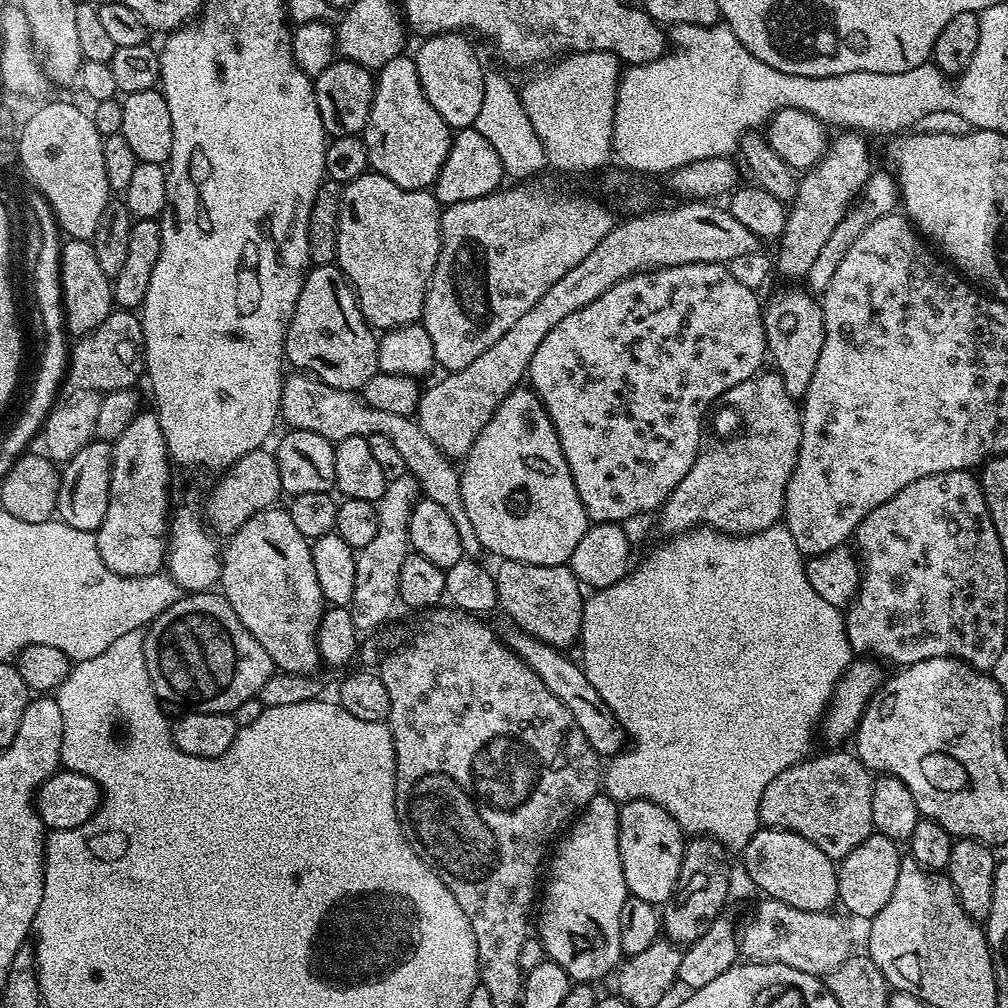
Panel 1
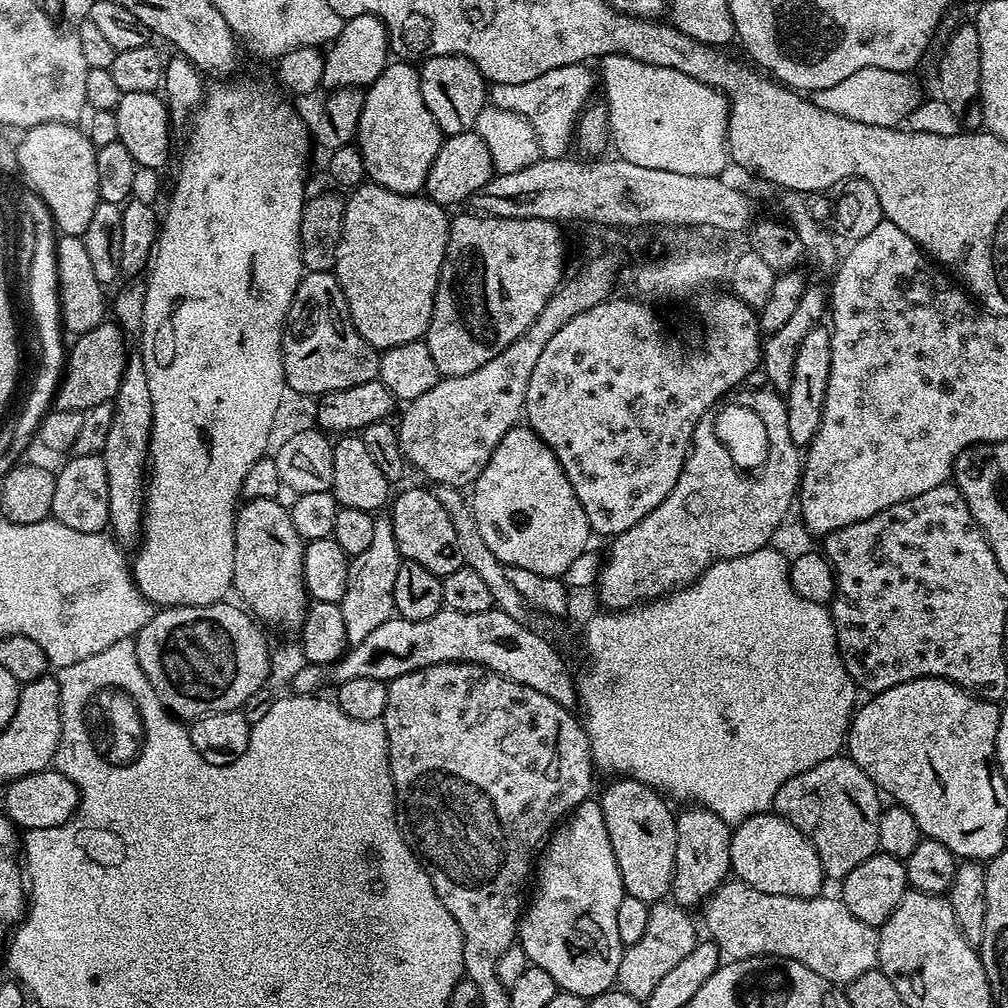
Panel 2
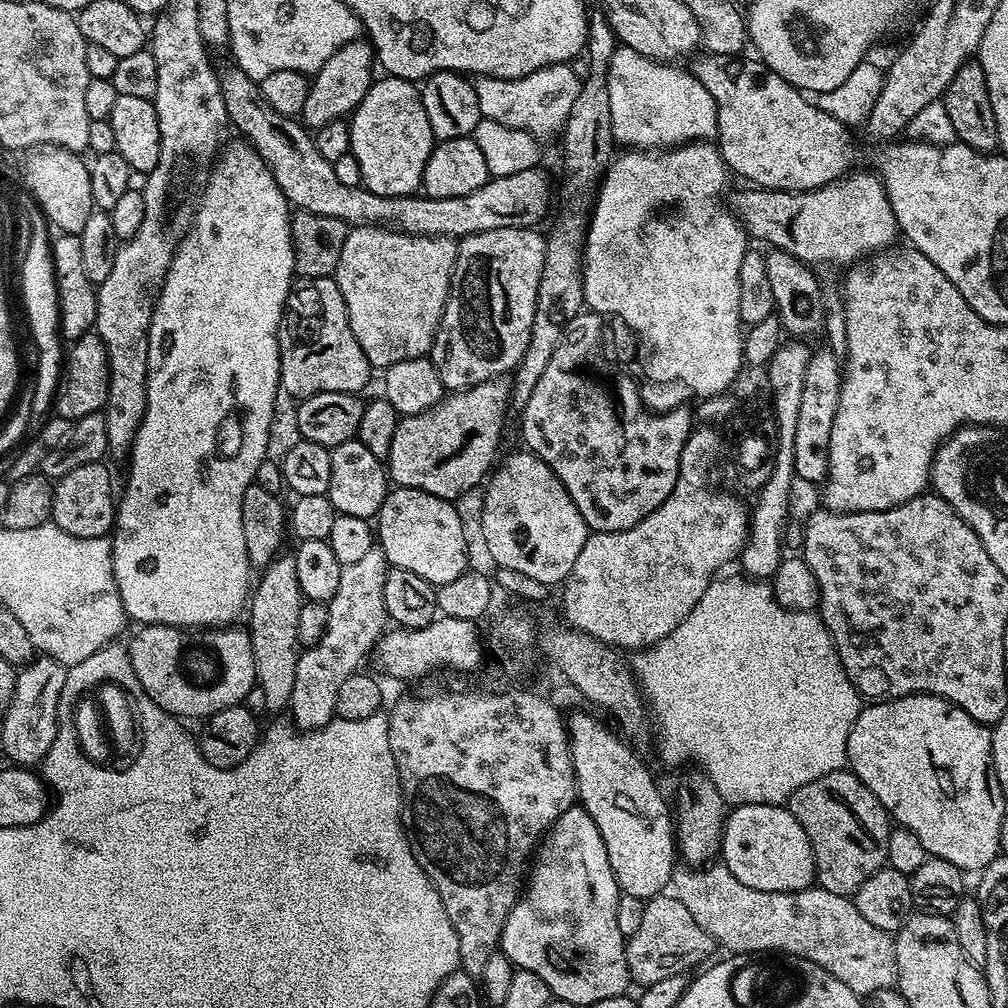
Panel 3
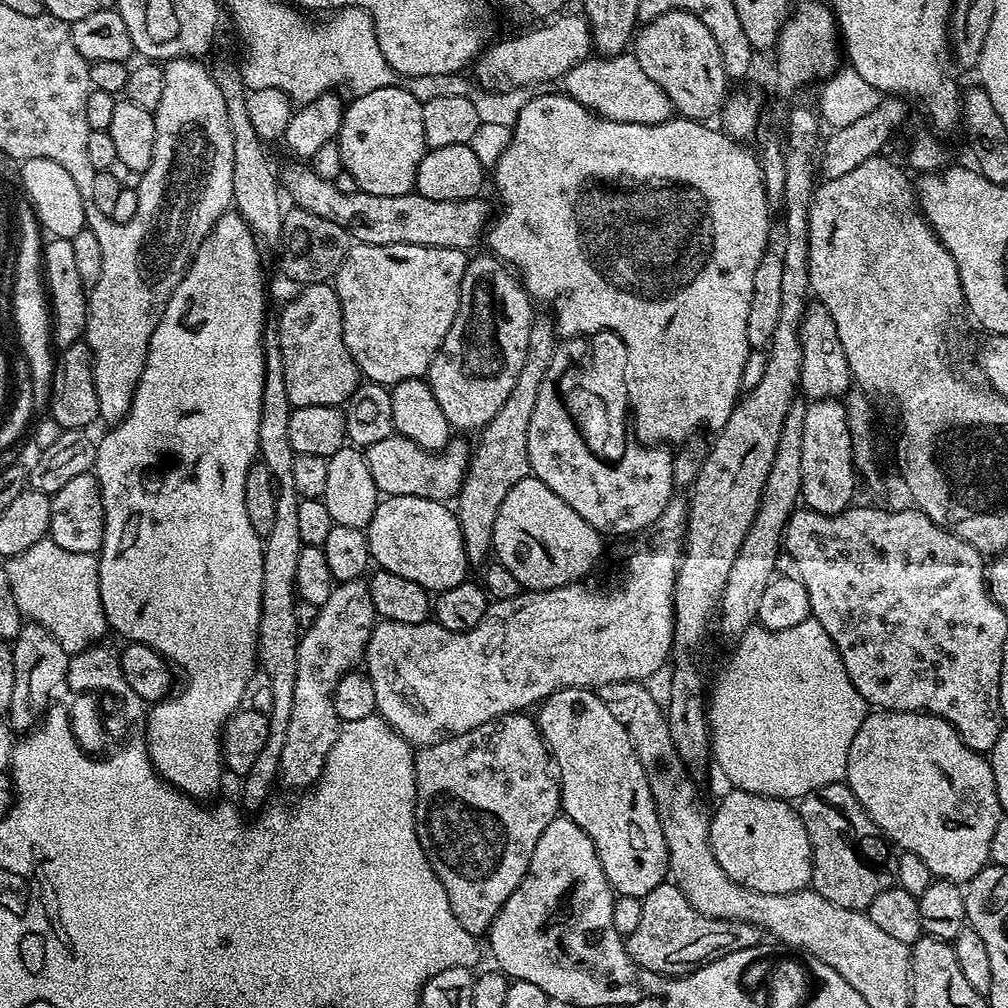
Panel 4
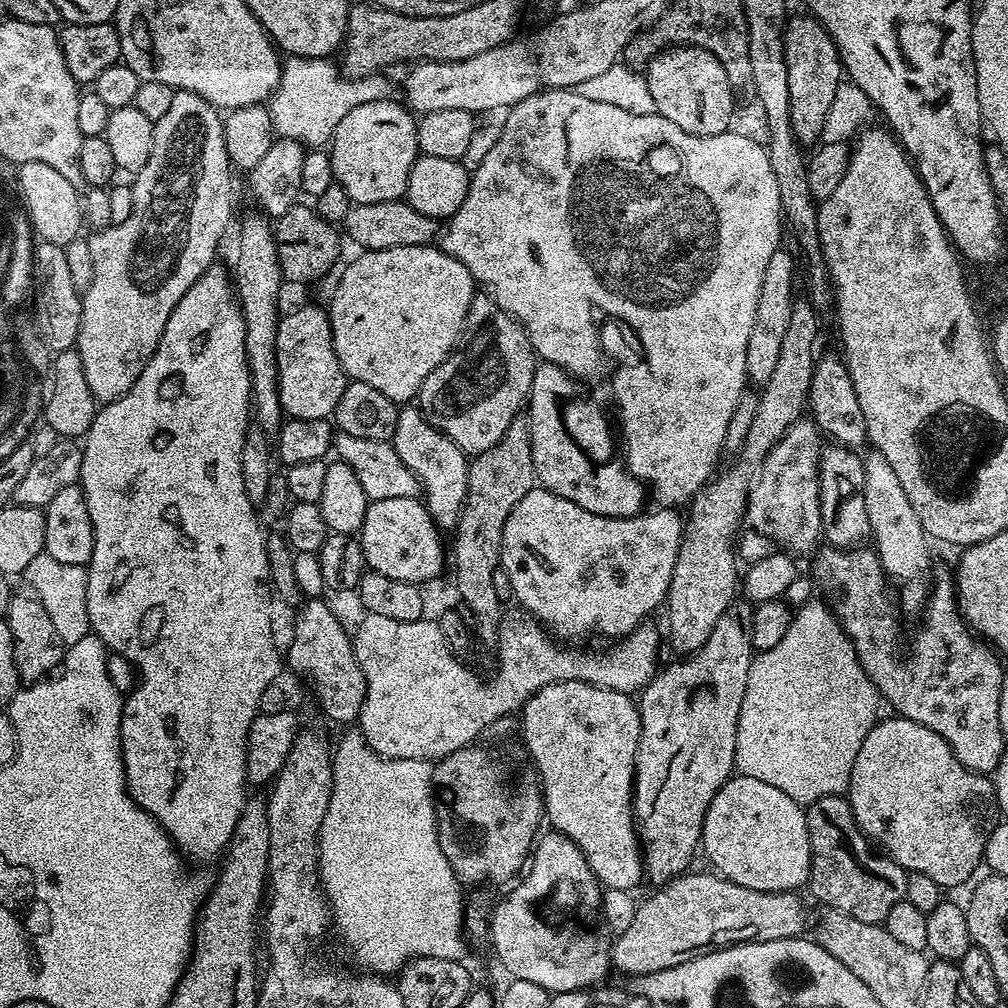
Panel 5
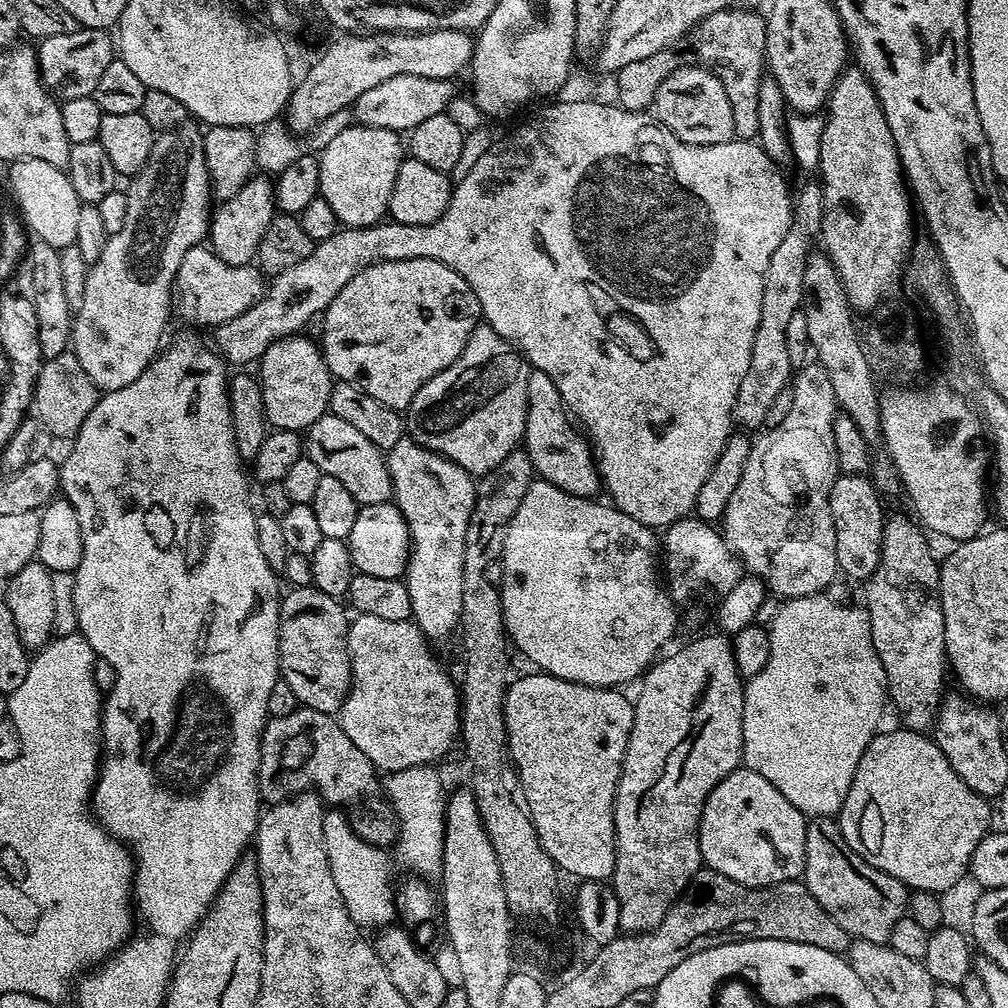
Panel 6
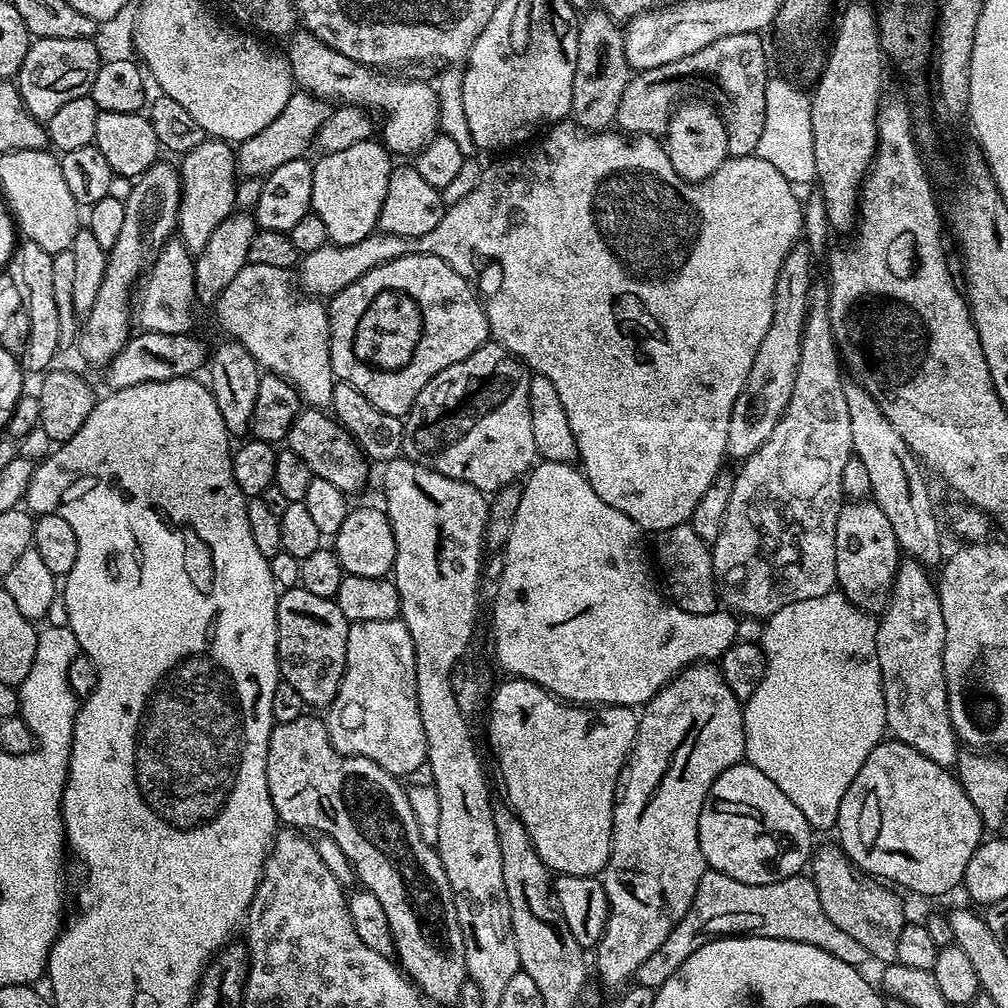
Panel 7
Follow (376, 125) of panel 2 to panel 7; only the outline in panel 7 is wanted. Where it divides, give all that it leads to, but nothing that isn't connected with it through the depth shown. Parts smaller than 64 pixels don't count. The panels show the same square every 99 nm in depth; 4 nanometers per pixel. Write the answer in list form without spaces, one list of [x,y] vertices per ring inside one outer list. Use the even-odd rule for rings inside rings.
[[[379,139],[363,140],[346,146],[344,150],[330,152],[315,161],[314,194],[312,195],[312,212],[322,218],[326,226],[326,234],[333,244],[353,244],[362,238],[373,235],[380,223],[382,202],[386,198],[386,190],[390,186],[390,174],[394,167],[393,153],[384,147]]]

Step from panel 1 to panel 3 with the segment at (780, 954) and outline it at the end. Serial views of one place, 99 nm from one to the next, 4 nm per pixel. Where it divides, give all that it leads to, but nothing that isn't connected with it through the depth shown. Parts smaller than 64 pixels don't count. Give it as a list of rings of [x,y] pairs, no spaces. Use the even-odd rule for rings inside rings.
[[[716,862],[711,866],[677,866],[672,870],[670,888],[676,900],[682,902],[682,906],[686,906],[686,910],[690,910],[690,914],[694,914],[694,922],[698,922],[698,926],[702,926],[702,930],[706,930],[706,934],[710,934],[710,938],[715,940],[721,949],[729,948],[727,950],[729,953],[783,954],[809,960],[818,966],[822,966],[834,978],[838,978],[838,982],[846,982],[846,986],[850,986],[850,990],[854,990],[856,995],[861,998],[866,998],[871,992],[890,988],[896,984],[896,942],[893,933],[878,930],[878,926],[873,926],[870,922],[866,922],[866,918],[862,918],[862,914],[858,914],[855,903],[847,896],[830,894],[830,890],[819,886],[803,888],[797,892],[763,892],[762,890],[754,890],[750,886],[742,886],[742,882],[738,882],[738,878],[734,878],[734,874],[730,874],[730,870],[723,862]]]

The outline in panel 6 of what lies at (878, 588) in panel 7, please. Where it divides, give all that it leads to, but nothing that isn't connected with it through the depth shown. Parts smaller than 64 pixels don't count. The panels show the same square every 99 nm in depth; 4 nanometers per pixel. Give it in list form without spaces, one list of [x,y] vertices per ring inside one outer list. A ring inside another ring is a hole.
[[[867,475],[836,477],[830,490],[830,514],[834,518],[836,566],[852,580],[867,582],[879,569],[886,513],[880,505],[881,493]]]

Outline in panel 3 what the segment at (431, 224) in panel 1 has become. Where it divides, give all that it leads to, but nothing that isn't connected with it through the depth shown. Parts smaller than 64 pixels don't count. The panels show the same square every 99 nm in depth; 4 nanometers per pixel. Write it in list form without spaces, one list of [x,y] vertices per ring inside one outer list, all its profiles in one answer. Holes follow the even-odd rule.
[[[379,224],[349,227],[334,279],[346,302],[350,330],[354,338],[358,338],[358,346],[362,346],[362,354],[366,354],[373,369],[383,370],[394,366],[394,362],[406,362],[406,358],[431,353],[450,290],[456,245],[457,241],[451,236],[412,236]]]

